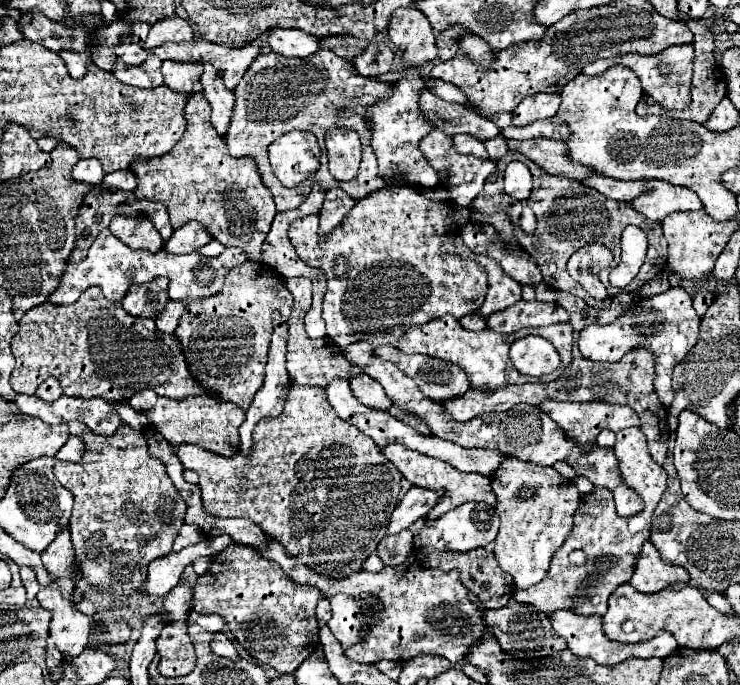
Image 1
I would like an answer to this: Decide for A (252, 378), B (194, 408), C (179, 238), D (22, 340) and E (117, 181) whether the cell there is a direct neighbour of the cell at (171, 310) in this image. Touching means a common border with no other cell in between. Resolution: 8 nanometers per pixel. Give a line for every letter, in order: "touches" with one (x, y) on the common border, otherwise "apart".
A: touches (179, 319)
B: apart
C: apart
D: touches (161, 332)
E: apart

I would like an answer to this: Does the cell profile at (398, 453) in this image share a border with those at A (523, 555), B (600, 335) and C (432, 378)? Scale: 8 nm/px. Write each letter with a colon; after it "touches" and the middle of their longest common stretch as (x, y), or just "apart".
A: touches (493, 491)
B: apart
C: apart

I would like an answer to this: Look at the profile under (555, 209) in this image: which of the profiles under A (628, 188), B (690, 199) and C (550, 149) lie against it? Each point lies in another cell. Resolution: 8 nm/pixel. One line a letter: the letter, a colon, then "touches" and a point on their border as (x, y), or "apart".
A: touches (604, 194)
B: touches (643, 214)
C: touches (542, 168)

